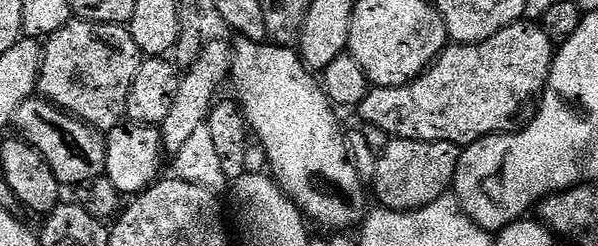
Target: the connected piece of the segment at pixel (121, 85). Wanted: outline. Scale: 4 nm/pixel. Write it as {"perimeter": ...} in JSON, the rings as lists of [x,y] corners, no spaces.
{"perimeter":[[[74,20],[59,32],[50,34],[44,43],[39,90],[57,109],[81,119],[94,130],[108,132],[126,121],[127,96],[131,96],[131,84],[142,61],[143,55],[135,44],[133,34],[124,25]]]}

